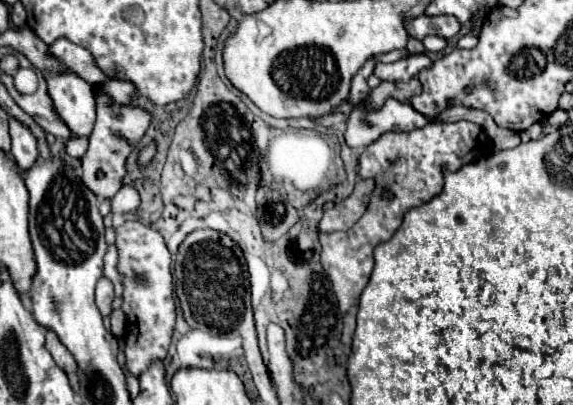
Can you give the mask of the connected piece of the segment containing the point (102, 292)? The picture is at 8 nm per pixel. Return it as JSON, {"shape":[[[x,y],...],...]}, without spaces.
{"shape":[[[101,277],[97,283],[97,307],[103,315],[109,315],[111,301],[113,301],[113,285],[111,285],[111,281]]]}

